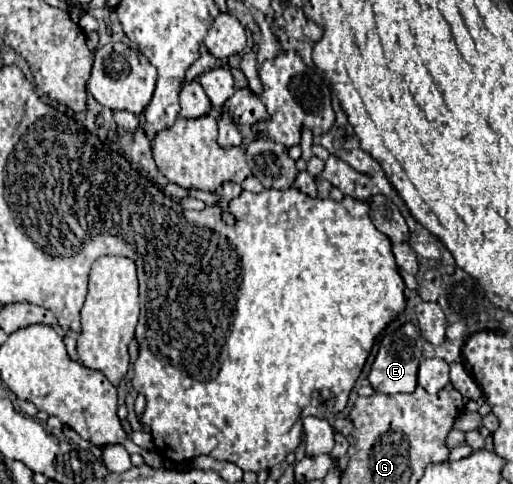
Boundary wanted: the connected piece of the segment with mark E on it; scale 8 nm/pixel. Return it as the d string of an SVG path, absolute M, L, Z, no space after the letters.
M406 322L398 332L390 334L388 338L382 338L380 342L380 350L378 356L372 364L370 370L370 384L376 392L384 392L384 394L396 394L396 392L414 392L416 390L416 374L418 374L418 364L422 360L422 336L420 330L412 324Z

